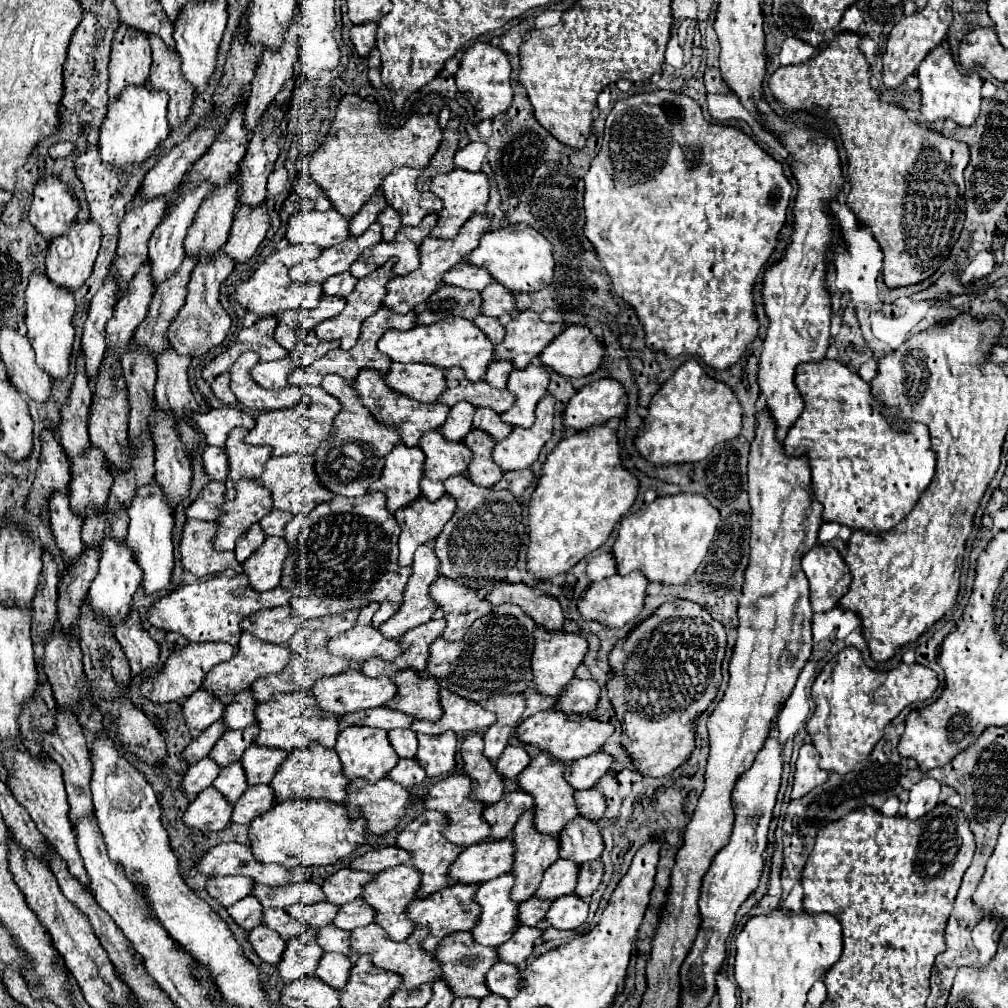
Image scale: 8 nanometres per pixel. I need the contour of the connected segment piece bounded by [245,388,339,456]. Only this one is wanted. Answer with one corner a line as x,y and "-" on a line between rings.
323,388
307,390
307,402
301,402
291,408
281,410
269,410
255,418
255,428
249,430
245,436
245,442
251,446
269,446
273,456
285,456
285,454
313,454
315,448
327,440
331,432
331,424
335,418
335,412
339,412
339,402
327,394

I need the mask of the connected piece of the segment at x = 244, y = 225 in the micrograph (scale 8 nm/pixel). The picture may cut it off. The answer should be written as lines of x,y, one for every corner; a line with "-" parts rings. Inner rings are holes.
243,204
235,212
231,234
223,250
235,262
247,262
263,242
269,230
269,222
271,220
267,214
267,204
259,204
259,206

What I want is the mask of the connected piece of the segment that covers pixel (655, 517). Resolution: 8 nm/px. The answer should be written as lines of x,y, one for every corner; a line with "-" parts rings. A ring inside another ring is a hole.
675,494
661,496
651,504
645,504
641,510
627,514
619,524
619,534
611,548
617,574
625,576
633,570
641,570
649,582
669,586
685,584
705,558
715,536
717,522
719,512
711,508
703,496

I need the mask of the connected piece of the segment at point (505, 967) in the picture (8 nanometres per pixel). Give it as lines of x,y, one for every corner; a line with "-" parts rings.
495,962
485,976
485,984
491,994
511,1000
511,996
515,996
515,984
519,984
519,970
513,964

